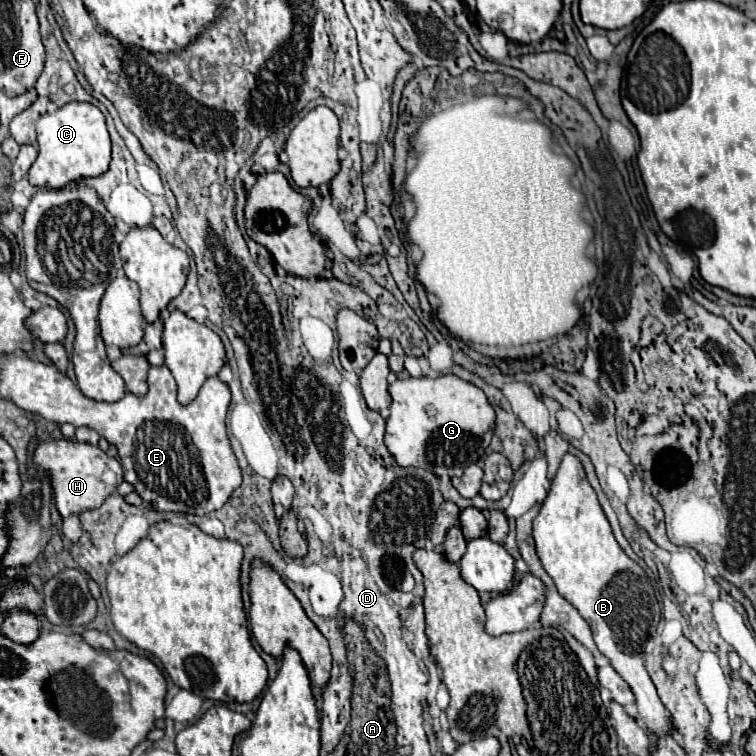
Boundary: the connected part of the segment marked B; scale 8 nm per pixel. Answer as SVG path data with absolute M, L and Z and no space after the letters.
M572 454L562 458L552 488L534 518L534 542L542 568L554 580L560 596L564 596L588 622L598 650L632 688L646 728L656 736L664 736L670 730L668 712L642 660L642 638L644 642L648 640L650 626L658 618L660 606L646 572L618 546L596 492L586 480L580 460Z

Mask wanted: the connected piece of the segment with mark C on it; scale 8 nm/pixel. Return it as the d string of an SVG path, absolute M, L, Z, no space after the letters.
M70 102L62 108L58 108L52 114L46 114L38 120L36 124L36 134L38 134L38 158L32 164L30 172L28 172L28 182L32 186L38 188L64 188L70 182L78 182L82 178L90 178L90 176L100 176L110 168L110 136L106 130L106 122L104 122L104 114L88 102Z

